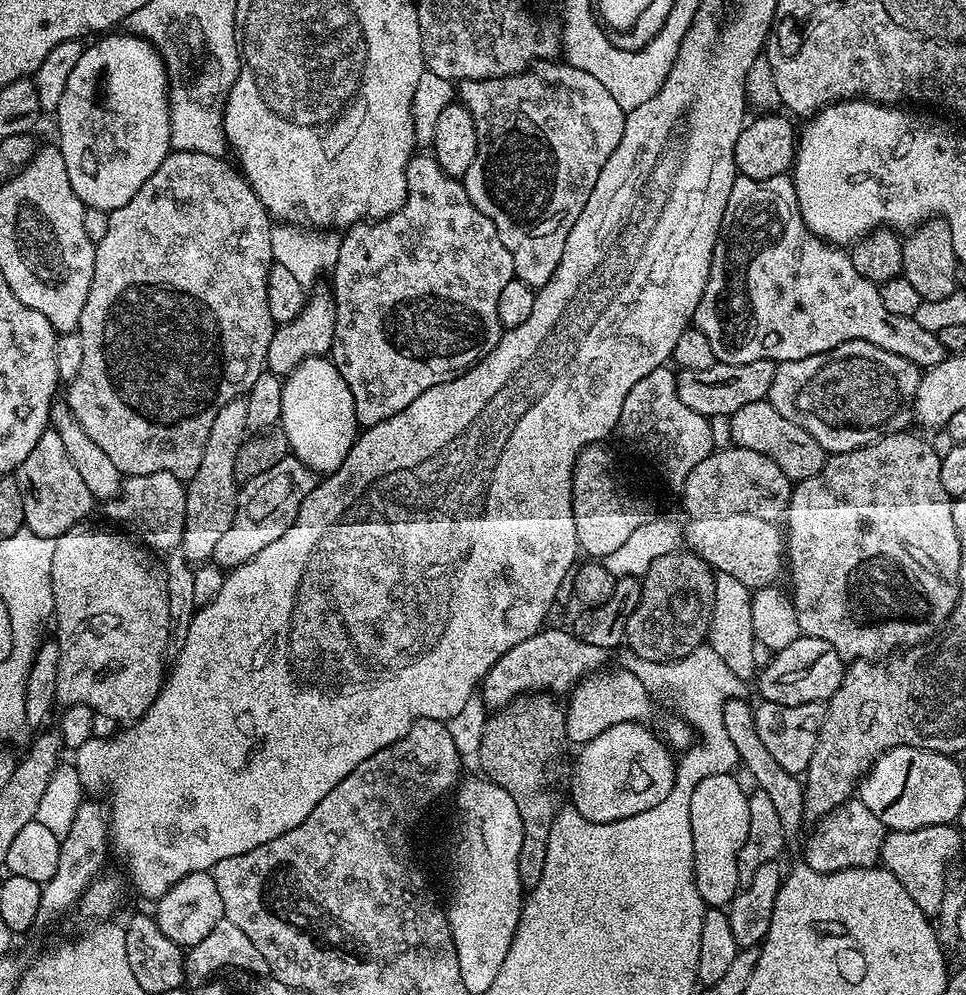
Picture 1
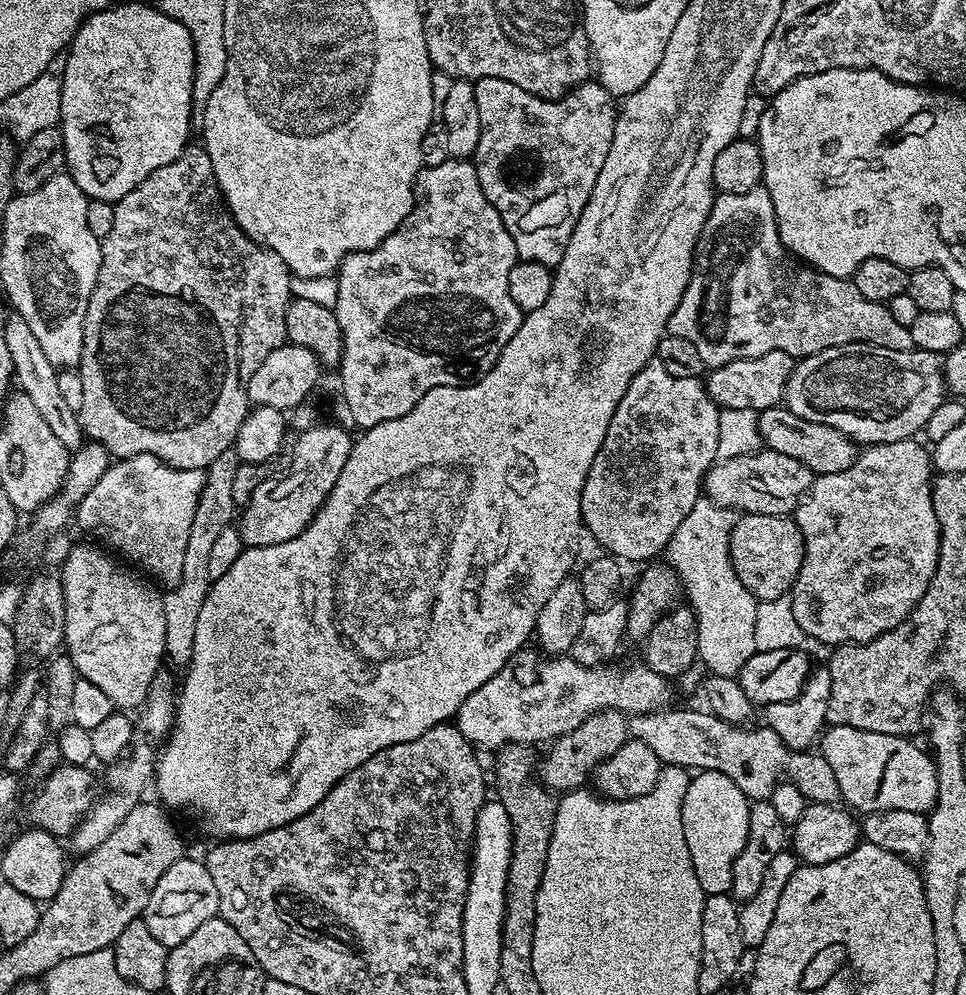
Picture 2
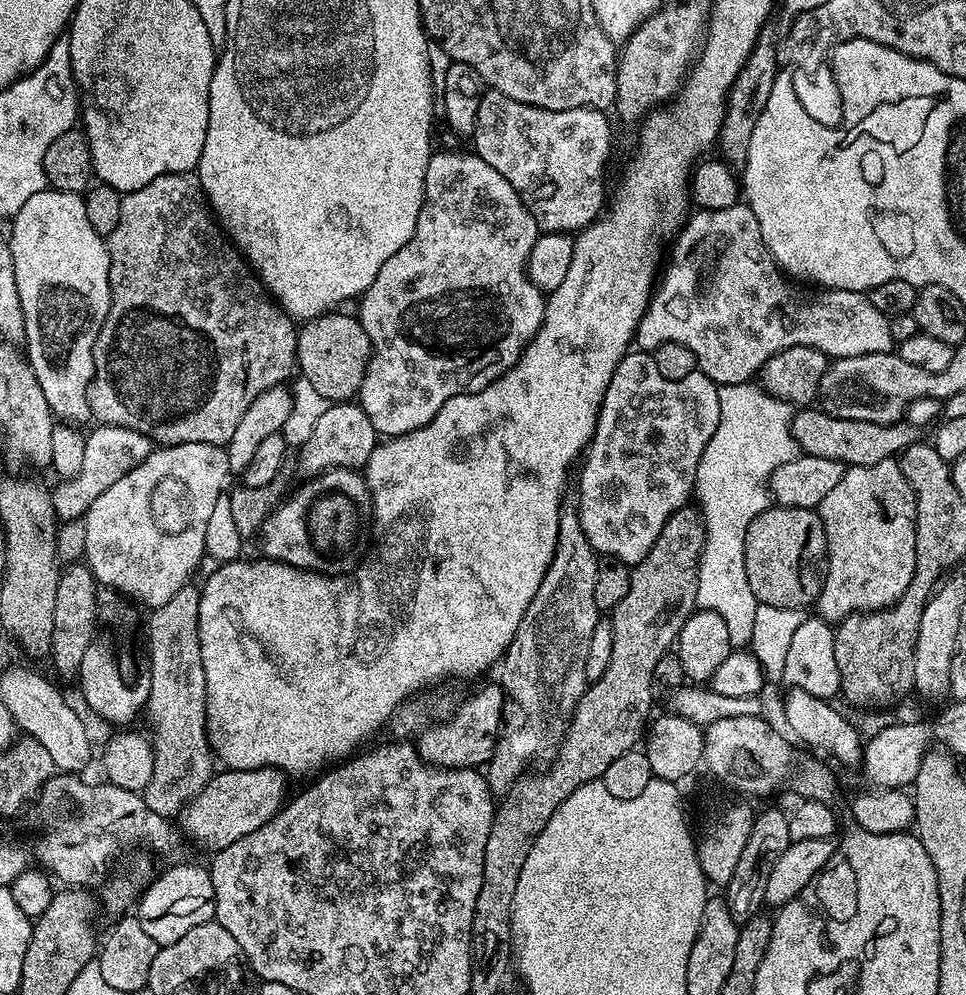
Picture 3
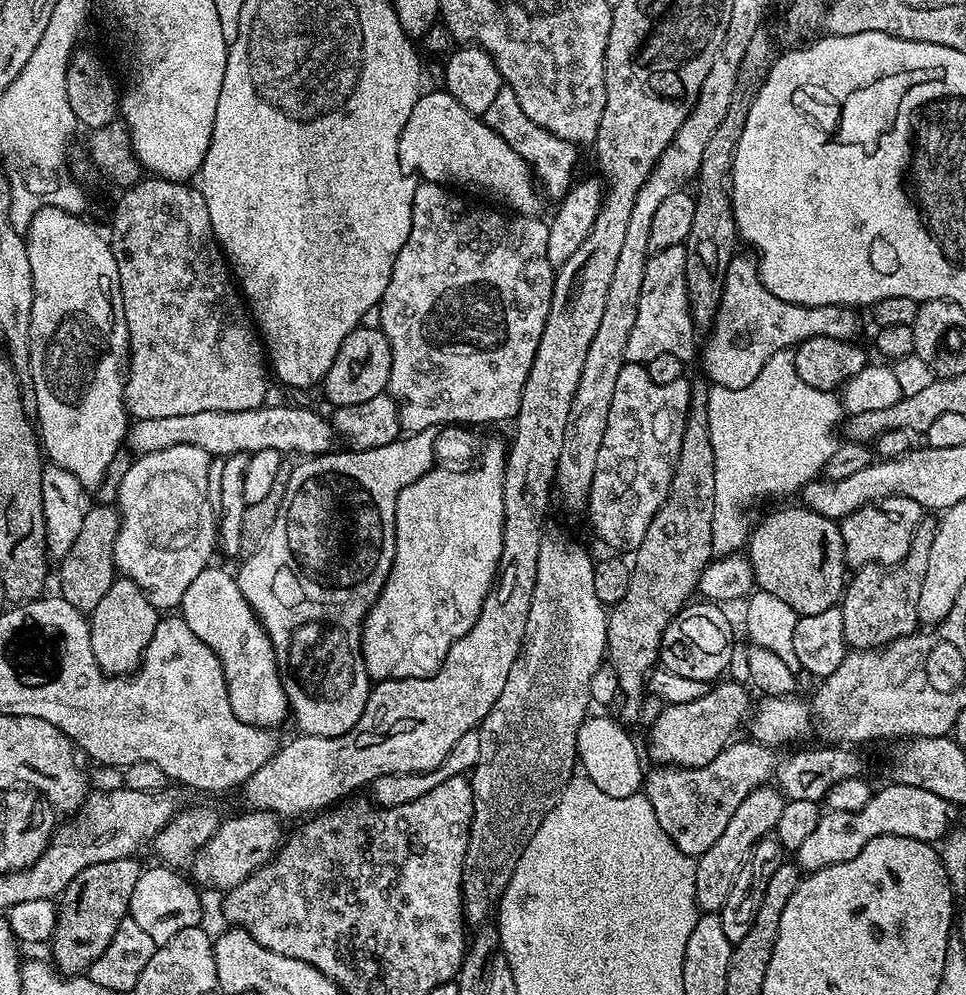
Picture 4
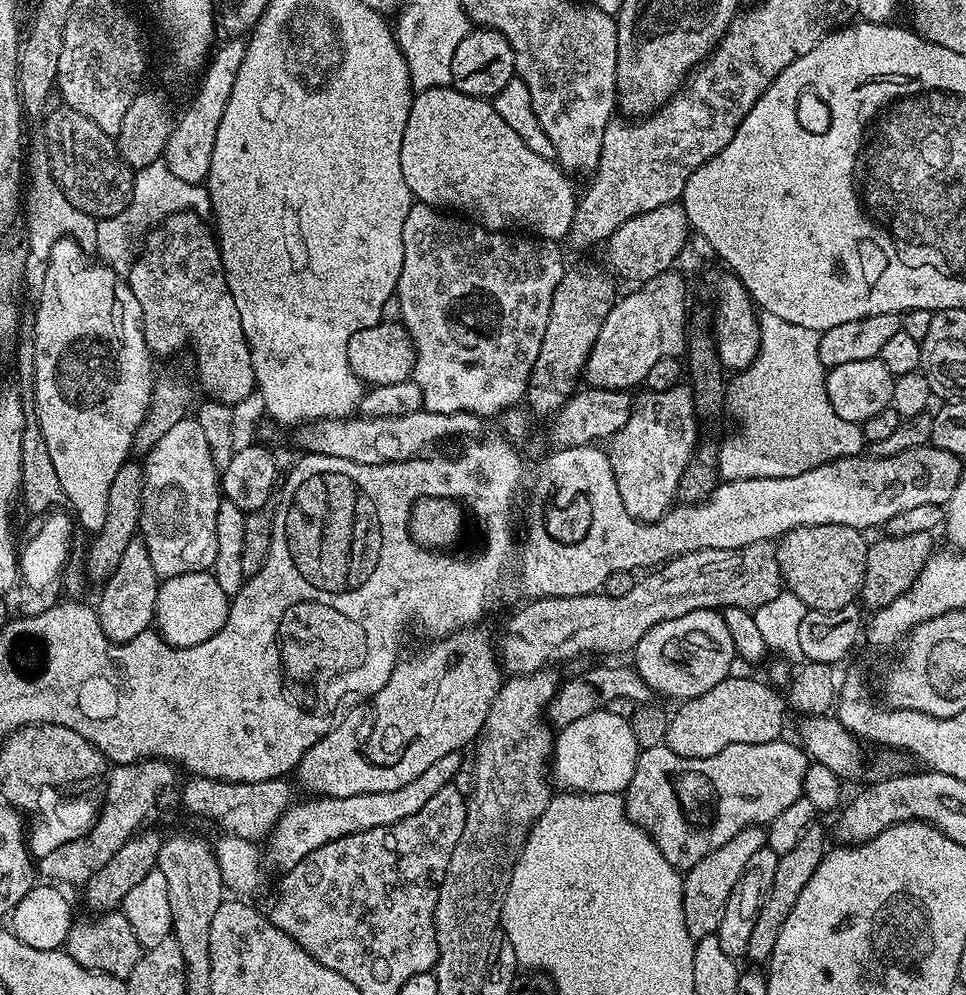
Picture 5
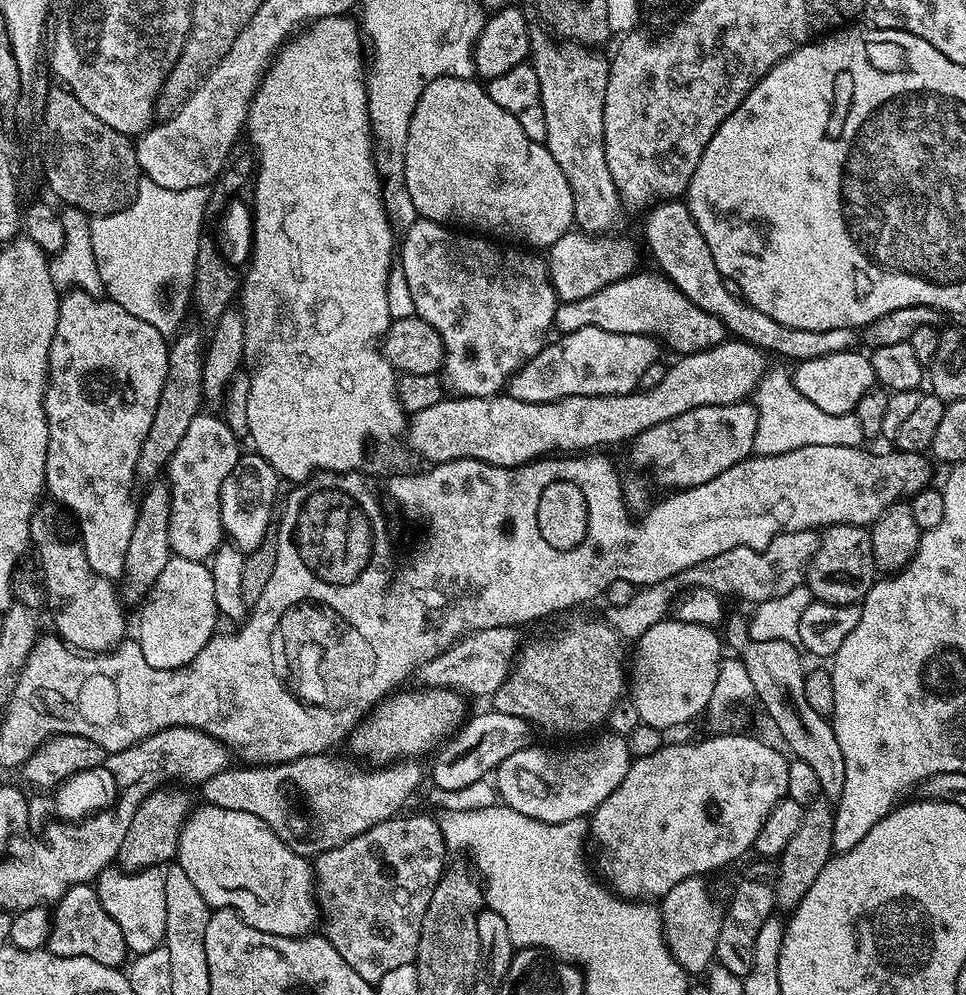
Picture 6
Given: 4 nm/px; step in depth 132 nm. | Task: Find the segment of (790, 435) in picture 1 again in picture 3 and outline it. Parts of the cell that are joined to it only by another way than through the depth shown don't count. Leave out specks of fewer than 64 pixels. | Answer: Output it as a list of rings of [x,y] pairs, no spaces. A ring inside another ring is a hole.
[[[816,406],[801,407],[792,417],[792,437],[803,455],[834,458],[854,468],[874,466],[874,462],[899,457],[900,453],[906,450],[906,446],[921,439],[920,434],[922,432],[919,427],[907,422],[879,424],[854,418],[834,418]]]

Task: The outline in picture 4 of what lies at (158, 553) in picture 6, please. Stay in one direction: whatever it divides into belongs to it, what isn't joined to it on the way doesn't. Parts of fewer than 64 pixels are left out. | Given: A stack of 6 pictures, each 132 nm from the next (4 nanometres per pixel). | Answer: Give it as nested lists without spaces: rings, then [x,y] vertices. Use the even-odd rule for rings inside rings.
[[[117,578],[90,614],[90,646],[100,669],[110,676],[127,676],[135,672],[140,667],[144,648],[154,634],[157,619],[158,610],[148,601],[144,591],[133,580]]]

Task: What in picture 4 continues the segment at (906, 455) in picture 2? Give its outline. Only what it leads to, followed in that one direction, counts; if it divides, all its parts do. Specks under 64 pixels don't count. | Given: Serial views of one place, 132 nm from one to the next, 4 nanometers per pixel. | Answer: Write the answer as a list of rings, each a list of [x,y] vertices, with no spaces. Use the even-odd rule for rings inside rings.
[[[888,496],[879,502],[863,504],[839,521],[845,560],[853,569],[861,568],[863,564],[899,564],[902,558],[906,558],[914,530],[925,516],[925,509],[914,502],[914,498],[905,496]]]

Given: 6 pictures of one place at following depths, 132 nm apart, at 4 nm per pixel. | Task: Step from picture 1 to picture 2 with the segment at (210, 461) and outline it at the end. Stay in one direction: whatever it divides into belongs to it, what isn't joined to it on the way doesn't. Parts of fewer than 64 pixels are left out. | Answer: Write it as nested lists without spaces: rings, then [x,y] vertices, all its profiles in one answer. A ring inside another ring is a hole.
[[[229,450],[218,454],[218,458],[214,458],[214,462],[204,472],[202,494],[194,510],[194,520],[190,522],[190,538],[186,541],[186,554],[182,557],[182,578],[171,590],[163,593],[166,614],[164,651],[170,654],[170,660],[180,666],[186,666],[190,662],[198,614],[202,610],[202,602],[206,602],[208,597],[210,581],[206,565],[210,559],[210,549],[218,534],[222,534],[222,530],[233,523],[238,512],[238,506],[234,502],[234,470],[237,463],[235,451]]]

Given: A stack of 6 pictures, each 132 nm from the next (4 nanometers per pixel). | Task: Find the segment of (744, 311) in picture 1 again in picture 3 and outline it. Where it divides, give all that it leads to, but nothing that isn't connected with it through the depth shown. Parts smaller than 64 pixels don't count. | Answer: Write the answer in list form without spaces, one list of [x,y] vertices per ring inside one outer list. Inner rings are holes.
[[[738,202],[722,210],[693,211],[683,221],[679,232],[680,237],[668,256],[668,265],[665,268],[663,265],[662,275],[652,293],[652,300],[636,328],[634,340],[641,349],[657,348],[662,342],[682,342],[682,346],[694,350],[697,369],[705,372],[718,386],[749,383],[771,356],[790,346],[817,348],[822,350],[825,356],[837,360],[858,354],[893,351],[890,319],[874,310],[865,293],[837,288],[803,292],[802,289],[795,288],[800,286],[786,279],[785,273],[776,265],[776,260],[768,252],[767,246],[752,244],[752,240],[764,239],[762,230],[758,230],[758,218],[754,218],[754,210],[750,210],[747,203]],[[724,240],[728,240],[728,244],[732,244],[732,240],[740,240],[740,244],[732,244],[732,256],[719,260],[716,244],[724,244]],[[732,304],[744,304],[744,308],[752,304],[752,308],[744,312],[744,308],[732,308]],[[736,316],[740,316],[740,324],[748,320],[748,328],[752,328],[752,332],[748,332],[748,344],[728,344],[728,340],[720,336],[720,332],[724,332],[728,324],[736,324]]]

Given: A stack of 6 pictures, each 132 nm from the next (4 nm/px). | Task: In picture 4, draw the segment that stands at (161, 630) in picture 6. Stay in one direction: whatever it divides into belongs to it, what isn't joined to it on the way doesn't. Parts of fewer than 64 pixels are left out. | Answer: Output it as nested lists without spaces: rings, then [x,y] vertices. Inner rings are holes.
[[[215,566],[204,568],[202,574],[198,574],[198,578],[194,578],[194,582],[190,582],[186,594],[182,594],[178,612],[183,616],[186,626],[190,626],[190,630],[194,630],[194,634],[198,634],[200,643],[206,645],[220,659],[232,713],[239,720],[255,728],[276,730],[283,720],[289,719],[288,695],[285,694],[280,681],[280,671],[276,665],[276,655],[272,649],[272,643],[265,634],[264,627],[256,619],[255,612],[246,602],[242,590],[238,590],[238,582],[231,571],[223,572],[222,569],[215,568]]]

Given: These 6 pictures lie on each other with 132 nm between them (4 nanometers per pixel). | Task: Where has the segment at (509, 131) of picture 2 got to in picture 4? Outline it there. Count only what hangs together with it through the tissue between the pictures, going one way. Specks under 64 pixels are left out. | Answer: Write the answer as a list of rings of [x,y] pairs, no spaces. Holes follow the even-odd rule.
[[[502,86],[498,90],[498,98],[494,98],[490,110],[484,112],[482,119],[529,164],[533,177],[538,181],[547,199],[548,196],[552,202],[564,199],[568,189],[574,183],[572,175],[576,172],[577,145],[569,140],[559,140],[553,132],[547,132],[542,126],[530,122],[530,118],[522,114],[522,106],[518,106],[518,98],[514,98],[514,90],[507,86]]]

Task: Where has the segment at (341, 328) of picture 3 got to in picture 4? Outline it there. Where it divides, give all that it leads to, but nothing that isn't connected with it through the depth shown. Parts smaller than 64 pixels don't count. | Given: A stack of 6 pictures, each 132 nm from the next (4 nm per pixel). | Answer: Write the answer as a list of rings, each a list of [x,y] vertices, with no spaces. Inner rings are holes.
[[[379,327],[355,328],[342,342],[330,370],[324,375],[322,389],[332,406],[358,406],[358,402],[370,402],[370,398],[385,395],[390,378],[392,351],[386,334]]]

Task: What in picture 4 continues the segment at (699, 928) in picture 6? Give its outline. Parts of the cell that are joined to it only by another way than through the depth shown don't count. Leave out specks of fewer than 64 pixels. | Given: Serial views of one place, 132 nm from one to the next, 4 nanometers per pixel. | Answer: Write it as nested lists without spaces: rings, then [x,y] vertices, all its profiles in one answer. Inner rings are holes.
[[[772,786],[756,788],[749,796],[742,798],[738,810],[730,814],[730,822],[726,822],[726,830],[722,830],[718,842],[714,842],[714,846],[710,846],[710,850],[706,850],[706,854],[702,854],[696,860],[694,888],[696,907],[701,913],[719,913],[756,843],[764,836],[775,833],[776,823],[785,803],[785,797]]]

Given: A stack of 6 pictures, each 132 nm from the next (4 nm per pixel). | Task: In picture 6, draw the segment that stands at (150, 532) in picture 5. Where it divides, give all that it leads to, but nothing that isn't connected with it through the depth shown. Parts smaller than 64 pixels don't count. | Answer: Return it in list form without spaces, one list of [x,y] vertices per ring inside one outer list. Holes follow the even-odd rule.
[[[201,414],[190,422],[178,450],[166,469],[170,494],[170,546],[175,555],[187,560],[207,561],[225,539],[220,513],[222,482],[240,461],[241,441],[230,430],[227,419]]]

